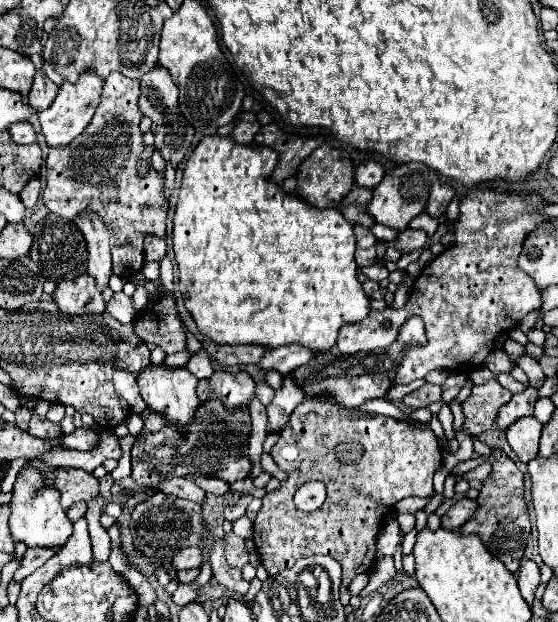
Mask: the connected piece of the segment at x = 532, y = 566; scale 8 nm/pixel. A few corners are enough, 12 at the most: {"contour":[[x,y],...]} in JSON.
{"contour":[[523,558],[517,582],[521,596],[533,604],[541,584],[539,566]]}

